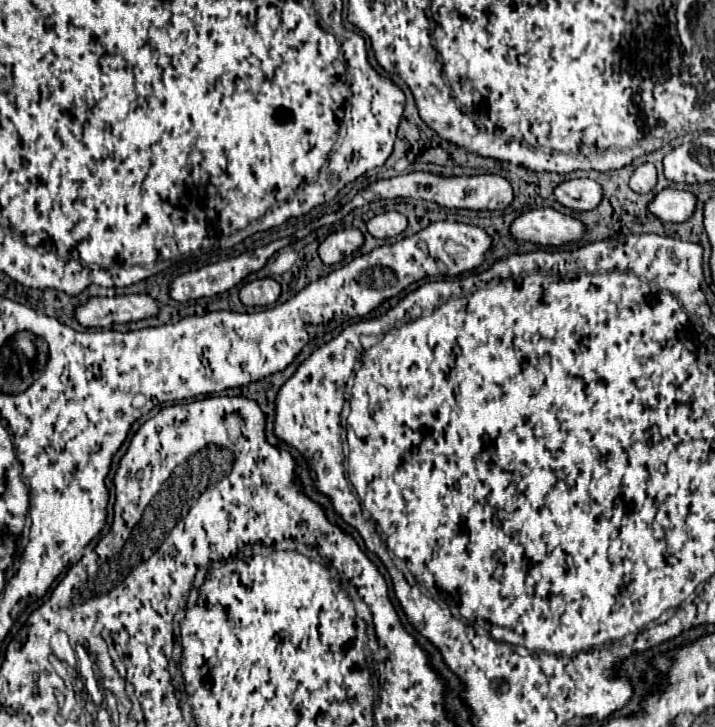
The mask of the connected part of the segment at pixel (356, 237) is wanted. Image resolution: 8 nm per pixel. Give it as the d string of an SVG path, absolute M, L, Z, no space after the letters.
M356 228L334 232L318 246L318 256L324 264L338 264L354 250L358 250L362 246L362 240L362 232Z

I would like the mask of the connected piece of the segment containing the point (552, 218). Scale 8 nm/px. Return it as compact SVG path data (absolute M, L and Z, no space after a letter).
M536 208L516 218L510 234L516 240L530 240L540 246L562 246L582 238L584 224L554 208Z

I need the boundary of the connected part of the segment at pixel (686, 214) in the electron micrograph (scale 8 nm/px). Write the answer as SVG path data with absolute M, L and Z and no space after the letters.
M664 188L648 204L650 214L664 222L686 222L694 212L696 198L692 192Z

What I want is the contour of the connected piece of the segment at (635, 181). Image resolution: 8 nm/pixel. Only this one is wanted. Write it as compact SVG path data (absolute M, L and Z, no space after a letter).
M650 162L640 164L640 166L634 170L632 178L630 178L630 188L632 188L634 192L638 192L638 194L646 194L646 192L650 192L654 186L656 186L656 168L654 168L654 164L650 164Z

